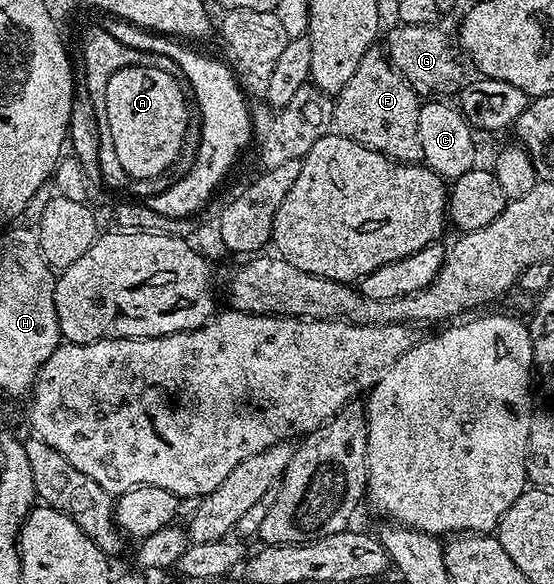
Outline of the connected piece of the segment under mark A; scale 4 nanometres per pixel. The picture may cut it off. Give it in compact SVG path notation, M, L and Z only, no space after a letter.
M121 68L121 72L113 72L113 76L109 76L105 108L113 148L125 167L128 179L166 175L186 134L187 105L177 80L158 68Z

